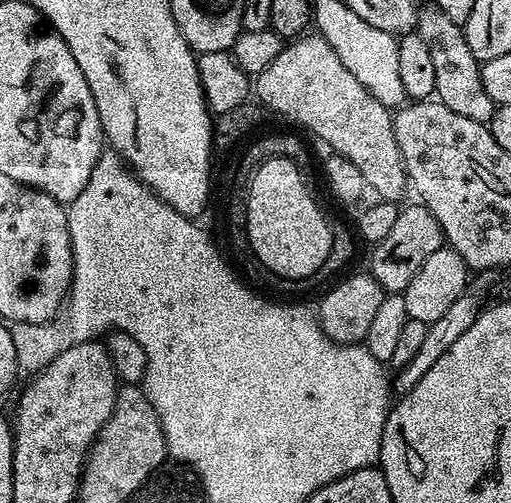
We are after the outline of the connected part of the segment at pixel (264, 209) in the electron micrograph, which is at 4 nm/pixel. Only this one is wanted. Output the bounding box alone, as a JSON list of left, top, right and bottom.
[244,158,331,281]

